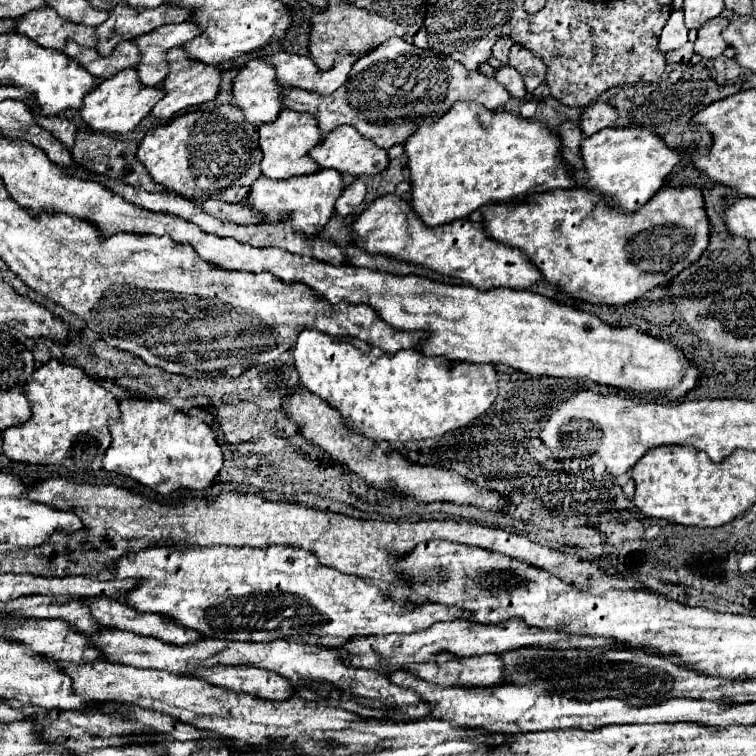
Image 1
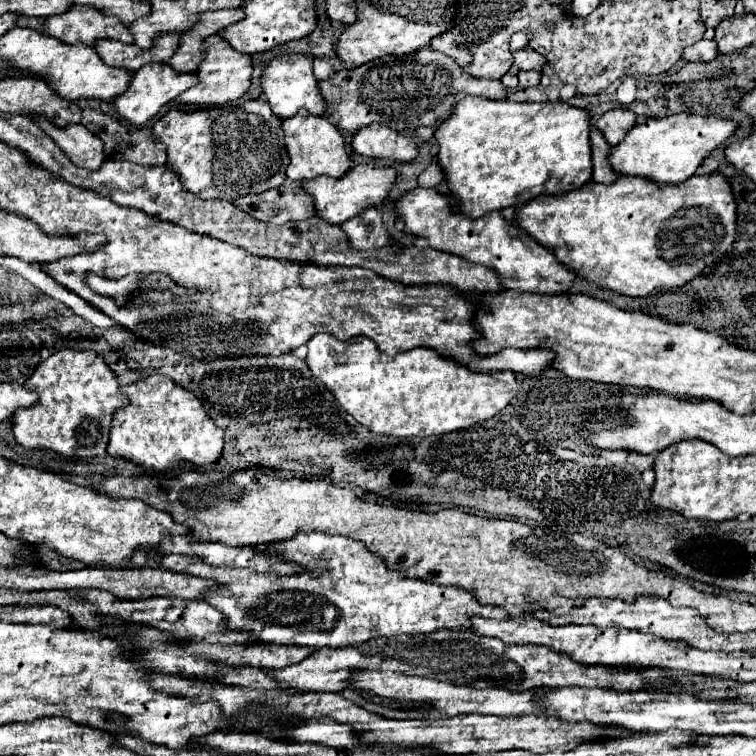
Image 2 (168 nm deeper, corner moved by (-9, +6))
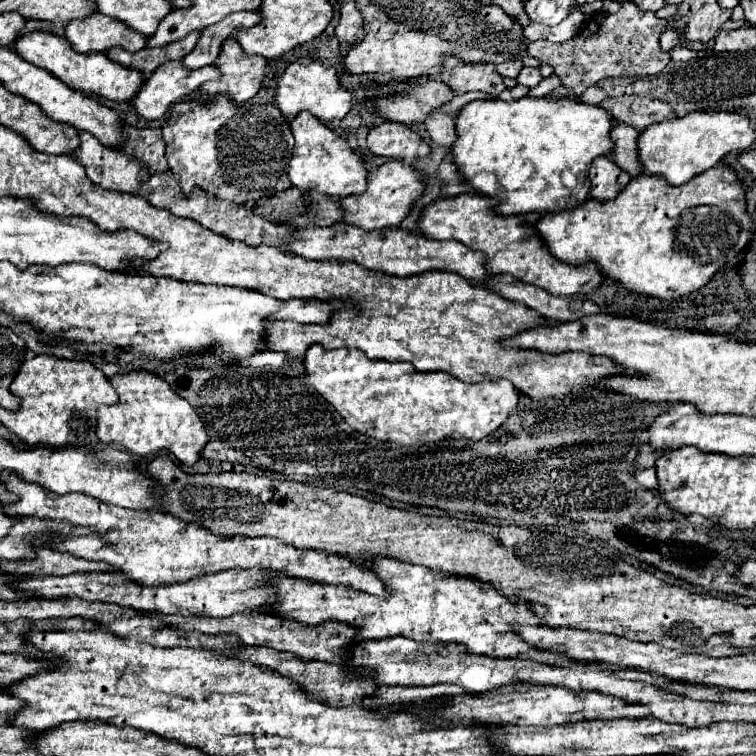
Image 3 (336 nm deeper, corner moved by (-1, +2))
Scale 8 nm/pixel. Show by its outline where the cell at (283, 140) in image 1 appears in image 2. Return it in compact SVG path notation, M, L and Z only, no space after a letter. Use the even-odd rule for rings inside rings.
M299 110L293 118L287 118L281 122L283 134L285 134L285 146L289 154L289 166L287 166L287 178L289 180L309 180L315 176L331 176L339 178L351 168L351 158L347 154L345 138L341 132L325 118L325 116L313 116L307 110Z

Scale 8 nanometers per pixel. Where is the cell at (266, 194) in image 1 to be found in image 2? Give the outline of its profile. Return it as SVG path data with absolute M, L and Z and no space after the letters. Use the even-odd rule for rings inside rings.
M359 164L353 166L343 178L323 176L323 178L313 178L311 182L303 182L301 186L303 190L307 190L307 194L311 194L311 198L315 198L315 210L319 218L331 224L343 224L345 220L363 212L367 206L379 206L387 196L393 180L395 180L395 172L383 164L379 166Z

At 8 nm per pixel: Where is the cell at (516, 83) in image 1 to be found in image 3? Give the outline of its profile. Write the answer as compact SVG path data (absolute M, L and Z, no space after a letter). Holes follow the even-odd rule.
M523 68L521 74L517 76L517 82L527 88L535 88L541 80L543 80L543 76L541 76L539 68Z

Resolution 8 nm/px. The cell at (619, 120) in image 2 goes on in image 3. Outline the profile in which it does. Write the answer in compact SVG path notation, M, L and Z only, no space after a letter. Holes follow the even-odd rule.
M617 124L611 130L611 138L615 142L615 150L613 150L613 162L621 168L627 170L627 174L631 174L633 178L641 174L643 164L639 162L639 154L637 154L637 138L639 132L633 126L627 124Z

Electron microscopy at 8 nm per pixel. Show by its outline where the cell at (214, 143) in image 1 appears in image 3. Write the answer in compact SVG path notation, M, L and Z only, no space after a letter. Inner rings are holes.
M215 96L213 100L187 100L179 102L171 110L171 118L163 128L163 138L167 144L167 162L171 172L181 184L181 190L189 194L195 186L213 192L217 198L245 204L247 200L267 198L267 194L283 192L291 188L287 178L287 166L293 150L293 134L289 118L279 114L275 104L247 104L239 106L227 96Z

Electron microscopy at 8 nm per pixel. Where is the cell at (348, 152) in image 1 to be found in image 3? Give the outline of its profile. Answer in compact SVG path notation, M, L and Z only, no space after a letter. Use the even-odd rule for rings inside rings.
M383 122L375 126L367 136L367 148L377 156L387 158L425 158L431 146L409 126L399 122Z

